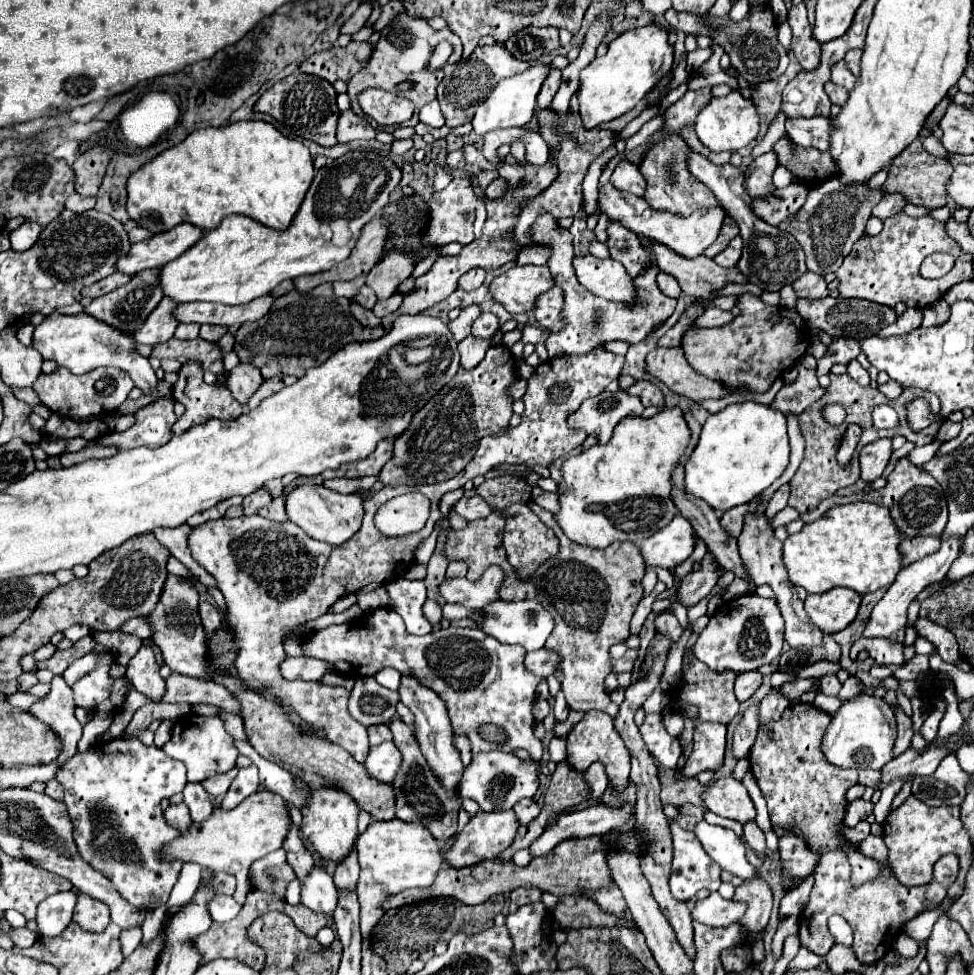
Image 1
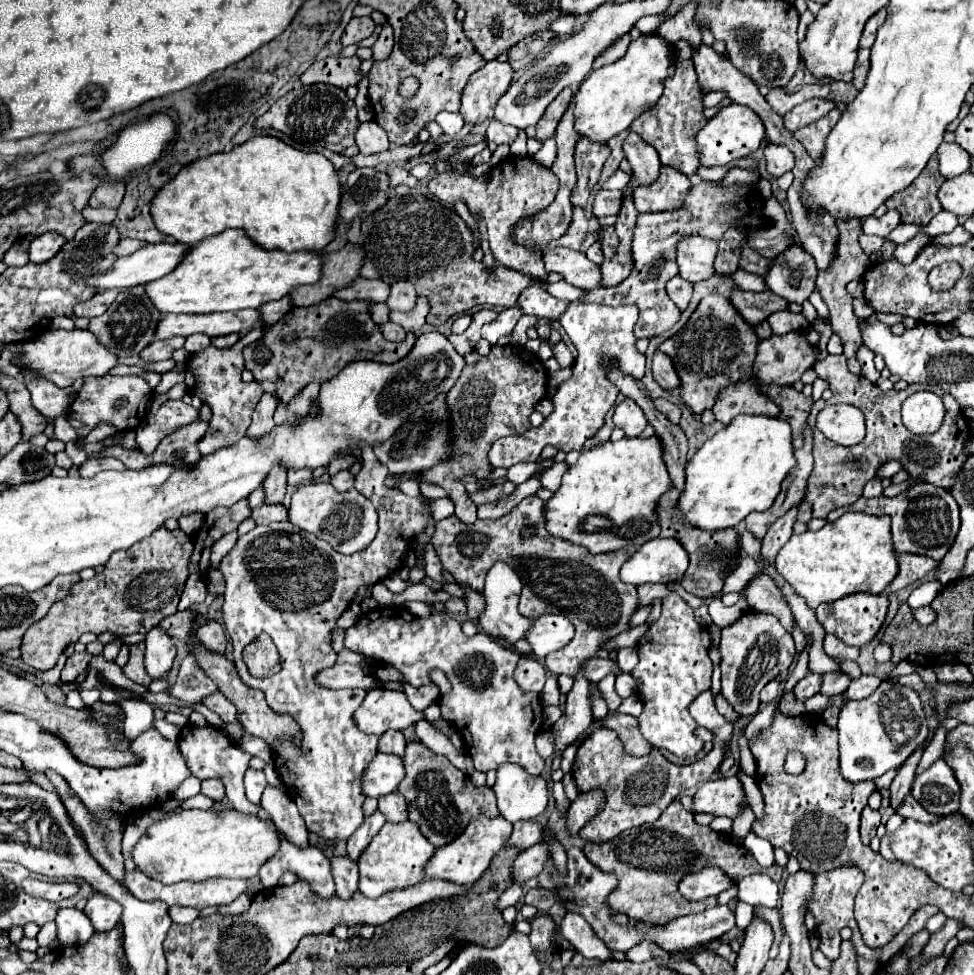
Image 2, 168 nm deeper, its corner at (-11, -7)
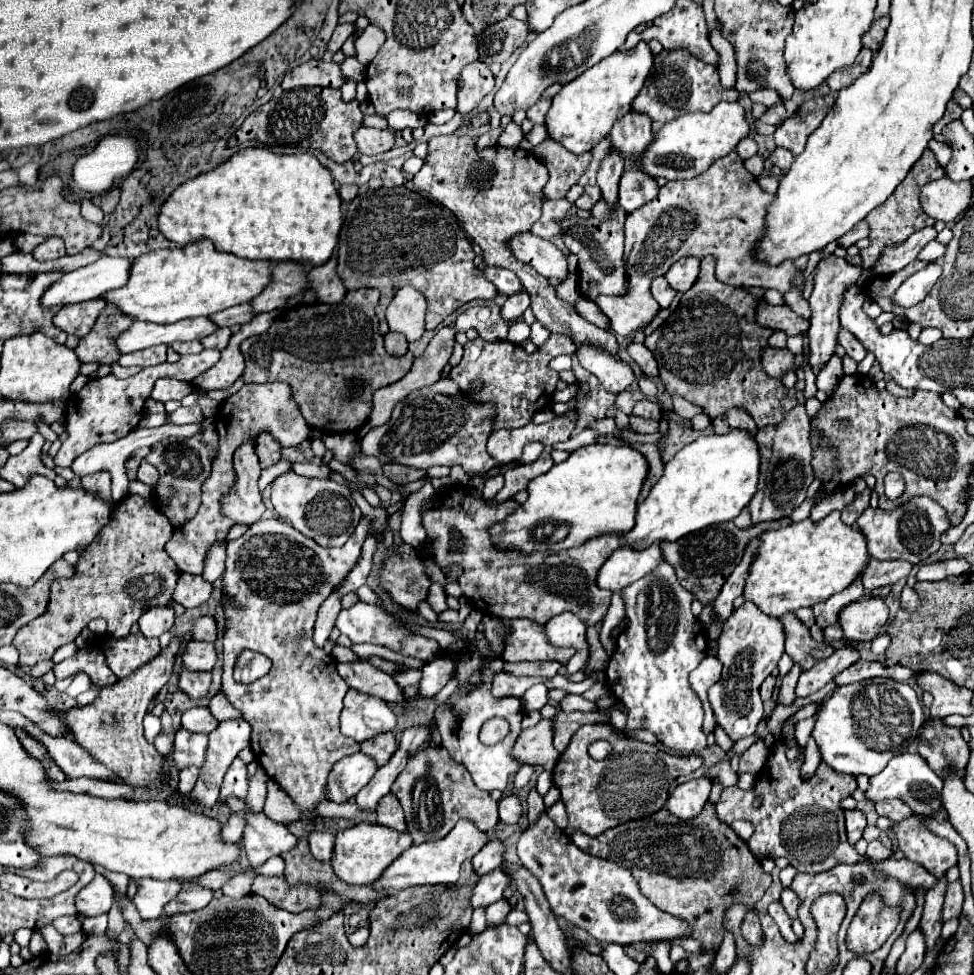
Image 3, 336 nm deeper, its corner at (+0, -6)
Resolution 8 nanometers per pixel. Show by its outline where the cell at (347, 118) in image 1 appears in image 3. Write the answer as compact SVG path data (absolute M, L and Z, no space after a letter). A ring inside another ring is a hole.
M359 127L359 131L353 135L357 143L357 151L363 155L379 155L393 147L395 133L383 131L383 129L371 129L371 127Z

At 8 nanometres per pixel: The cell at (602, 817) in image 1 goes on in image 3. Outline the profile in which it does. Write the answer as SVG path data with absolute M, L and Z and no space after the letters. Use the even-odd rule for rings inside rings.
M501 865L497 869L493 869L489 875L485 875L485 879L479 879L473 897L471 897L471 905L473 907L487 907L495 901L499 901L503 897L505 887L509 885L509 875L505 875L505 871L501 871Z

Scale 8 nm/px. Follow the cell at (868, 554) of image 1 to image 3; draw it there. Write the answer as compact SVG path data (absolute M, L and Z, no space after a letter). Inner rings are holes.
M841 511L829 513L821 521L811 521L805 519L801 523L793 523L781 529L765 531L761 535L761 545L757 551L757 557L751 565L743 597L747 601L753 601L761 611L773 617L781 617L787 611L797 611L801 607L811 607L815 603L821 603L829 599L835 593L841 593L847 589L867 567L869 563L869 553L867 553L867 543L865 535L861 535L859 527L855 525L845 525L841 521Z

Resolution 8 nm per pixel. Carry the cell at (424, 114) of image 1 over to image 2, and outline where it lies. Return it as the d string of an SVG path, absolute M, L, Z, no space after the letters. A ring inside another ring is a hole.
M440 112L436 116L436 122L442 126L442 130L448 136L456 136L462 130L462 126L464 126L464 118L458 112L456 114L452 114L452 112Z

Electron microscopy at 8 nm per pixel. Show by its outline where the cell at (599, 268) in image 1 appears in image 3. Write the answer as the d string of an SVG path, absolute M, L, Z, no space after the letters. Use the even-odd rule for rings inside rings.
M521 233L511 241L513 255L531 265L539 275L547 279L565 281L569 275L567 255L563 255L551 241L545 241L533 233Z

